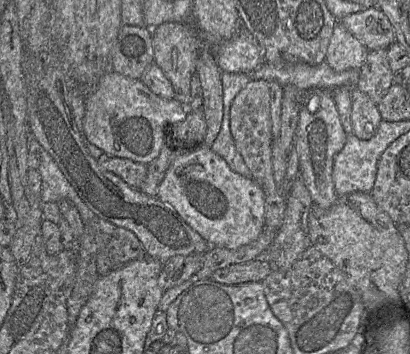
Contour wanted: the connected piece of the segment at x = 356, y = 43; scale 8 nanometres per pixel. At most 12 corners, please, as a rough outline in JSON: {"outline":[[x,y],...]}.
{"outline":[[337,21],[324,61],[360,69],[369,50]]}

